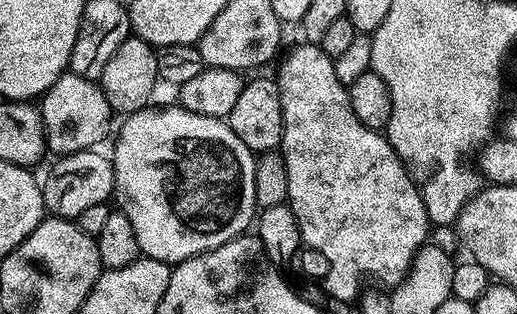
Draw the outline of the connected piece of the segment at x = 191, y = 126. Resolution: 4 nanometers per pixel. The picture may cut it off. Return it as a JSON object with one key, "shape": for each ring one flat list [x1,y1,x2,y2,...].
{"shape":[[149,105,127,116,116,135,116,148,110,151,114,173,114,199,119,210,134,225,141,256,169,265,181,263,198,252,245,234,253,223,248,220,248,206,254,202,254,152,238,139,223,118,204,115,187,105,155,107]]}

